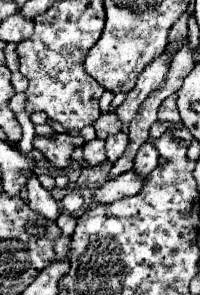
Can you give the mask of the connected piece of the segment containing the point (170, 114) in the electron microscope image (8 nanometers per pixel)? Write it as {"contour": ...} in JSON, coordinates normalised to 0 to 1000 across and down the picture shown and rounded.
{"contour":[[[860,319],[840,325],[800,373],[790,373],[790,407],[840,407],[840,414],[900,414],[900,386],[890,386],[890,366],[880,366],[880,325],[890,319]]]}

